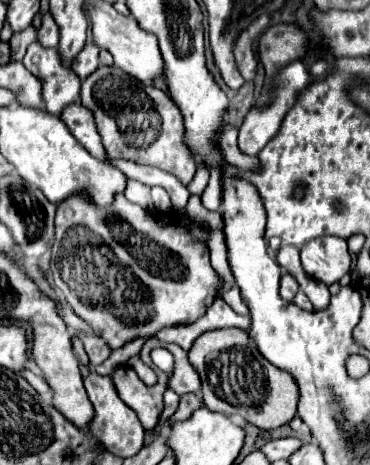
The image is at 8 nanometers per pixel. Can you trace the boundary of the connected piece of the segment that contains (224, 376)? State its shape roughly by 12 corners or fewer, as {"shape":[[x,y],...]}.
{"shape":[[246,330],[204,332],[188,360],[206,408],[262,430],[296,416],[298,388]]}

